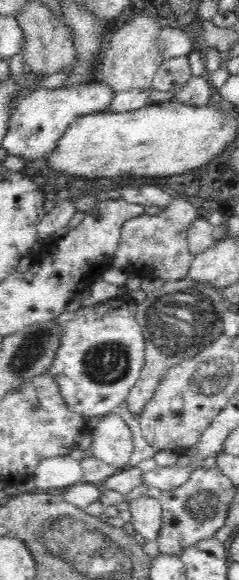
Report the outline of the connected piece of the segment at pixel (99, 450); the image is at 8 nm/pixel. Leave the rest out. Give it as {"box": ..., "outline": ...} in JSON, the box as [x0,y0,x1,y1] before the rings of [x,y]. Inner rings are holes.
{"box":[90,412,132,471],"outline":[[[112,412],[90,431],[93,441],[91,452],[102,462],[121,471],[129,466],[132,445],[132,431],[118,412]]]}

